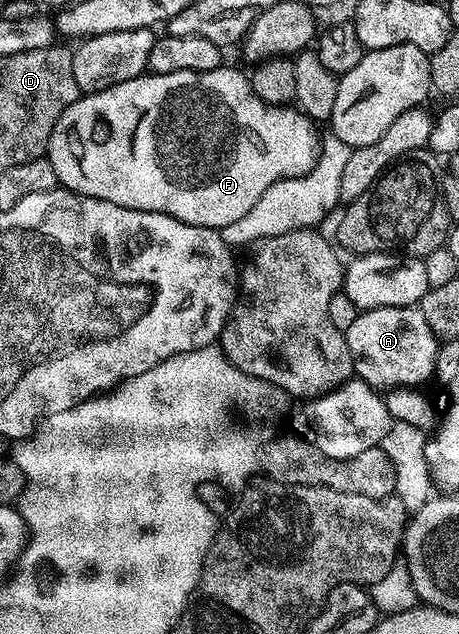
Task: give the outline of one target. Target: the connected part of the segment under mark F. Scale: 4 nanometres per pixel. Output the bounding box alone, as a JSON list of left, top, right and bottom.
[46,66,320,230]

